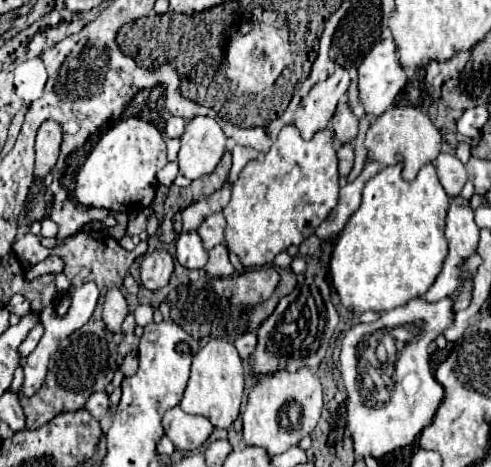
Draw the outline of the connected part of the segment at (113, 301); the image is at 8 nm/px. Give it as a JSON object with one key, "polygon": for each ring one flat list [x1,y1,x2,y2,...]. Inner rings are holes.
{"polygon":[[110,288,108,294,106,294,104,312,102,312,102,318,104,318,106,328,110,332,120,332,126,314,128,314,128,304,126,304,120,288]]}

